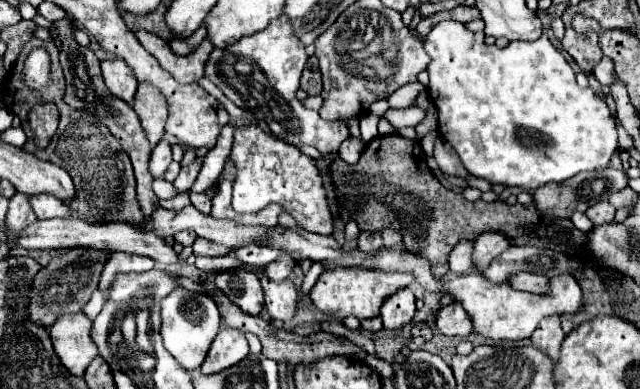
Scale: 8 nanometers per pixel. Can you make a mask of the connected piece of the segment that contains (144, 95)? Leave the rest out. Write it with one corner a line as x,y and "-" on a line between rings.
139,85
135,93
133,109
141,119
149,143
157,145
165,133
165,121
167,121
165,97
161,97
161,93
153,89
153,85

